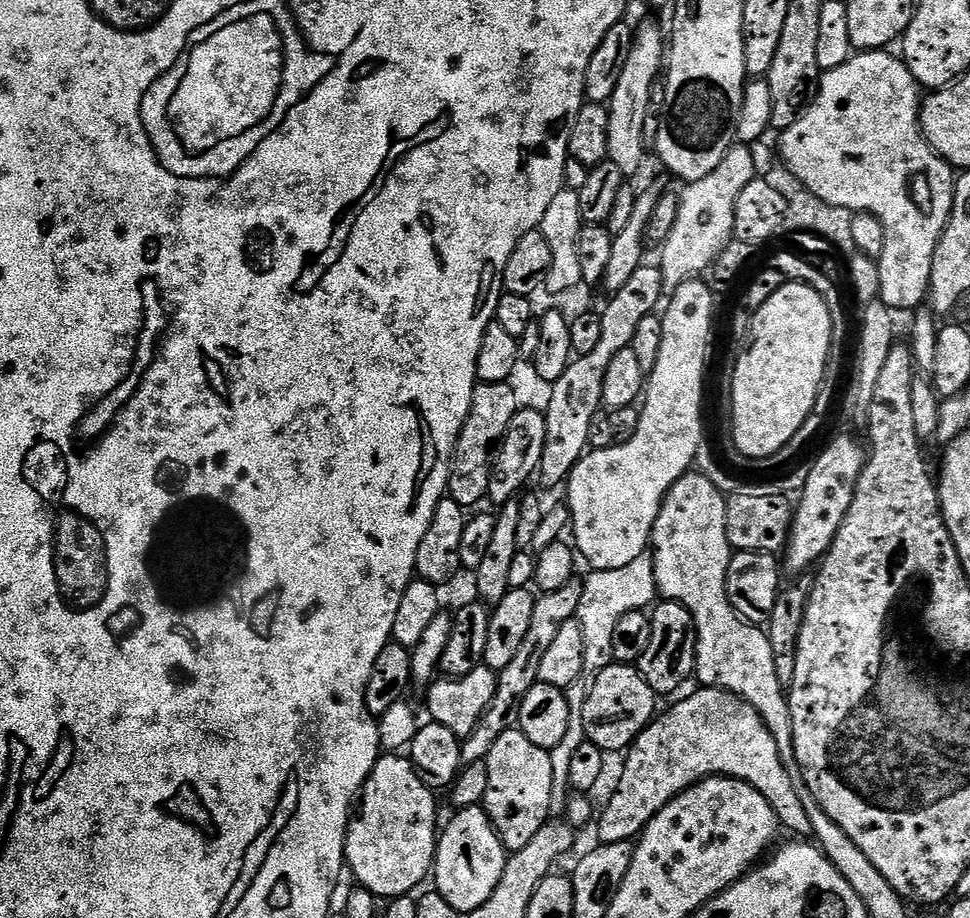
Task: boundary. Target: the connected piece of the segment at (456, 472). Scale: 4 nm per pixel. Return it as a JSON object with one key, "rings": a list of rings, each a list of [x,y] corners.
{"rings":[[[506,382],[503,384],[477,383],[468,417],[456,440],[452,469],[448,475],[447,495],[466,510],[475,509],[477,507],[475,504],[487,497],[490,474],[494,471],[494,449],[503,440],[510,426],[510,418],[514,418],[517,411],[514,393]]]}

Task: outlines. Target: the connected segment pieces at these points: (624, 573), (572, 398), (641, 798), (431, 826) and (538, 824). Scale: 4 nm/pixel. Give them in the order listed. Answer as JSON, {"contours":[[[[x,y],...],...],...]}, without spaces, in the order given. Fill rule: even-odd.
{"contours":[[[[648,554],[634,558],[634,562],[630,562],[627,566],[618,566],[618,570],[605,572],[592,570],[587,574],[589,576],[583,577],[582,580],[584,589],[578,619],[582,626],[582,638],[586,638],[584,671],[595,674],[606,665],[613,663],[612,643],[614,642],[614,626],[618,618],[631,612],[647,609],[657,599],[658,593],[652,557]]],[[[645,262],[622,290],[611,293],[609,302],[600,312],[602,322],[602,338],[594,350],[585,356],[576,356],[568,369],[553,384],[554,398],[551,399],[546,418],[546,450],[542,450],[542,462],[538,473],[548,488],[556,488],[565,483],[574,466],[584,459],[590,445],[590,422],[594,422],[596,413],[601,411],[604,399],[602,398],[602,382],[606,378],[606,370],[610,361],[622,350],[632,347],[632,339],[638,330],[642,318],[653,315],[661,307],[663,292],[663,274],[655,263]]],[[[700,686],[697,689],[697,692],[690,693],[685,700],[678,701],[665,716],[657,715],[652,723],[642,730],[632,747],[627,749],[623,757],[624,769],[621,770],[620,781],[616,784],[616,793],[598,816],[599,843],[635,841],[654,818],[654,814],[658,814],[658,810],[662,810],[675,796],[682,795],[685,790],[693,788],[700,780],[707,780],[709,776],[730,776],[733,780],[741,780],[754,786],[754,790],[758,790],[758,794],[762,794],[762,798],[770,802],[774,814],[787,831],[789,828],[790,831],[797,832],[800,835],[797,837],[800,838],[811,837],[812,823],[806,814],[806,806],[802,806],[802,798],[798,798],[797,781],[780,759],[778,746],[758,710],[754,710],[754,706],[750,706],[750,702],[746,702],[742,697],[721,688]]],[[[384,754],[376,761],[374,770],[369,774],[367,782],[358,797],[358,807],[355,809],[354,815],[351,817],[348,826],[348,837],[344,843],[344,858],[347,867],[352,868],[352,872],[356,875],[355,883],[361,888],[370,890],[378,898],[393,898],[407,896],[415,893],[415,888],[423,882],[424,879],[429,879],[430,873],[433,871],[436,863],[436,845],[438,843],[438,824],[436,828],[436,800],[433,789],[427,788],[422,782],[422,778],[416,773],[416,768],[413,766],[411,759],[404,754]]],[[[513,730],[494,742],[494,750],[490,750],[487,761],[490,786],[486,786],[482,807],[505,849],[509,853],[517,852],[530,843],[530,838],[534,838],[544,824],[549,823],[552,787],[557,783],[551,770],[551,751],[534,746],[526,734]]]]}

